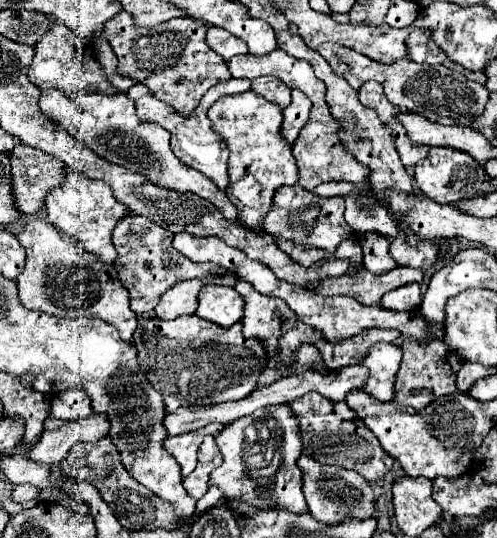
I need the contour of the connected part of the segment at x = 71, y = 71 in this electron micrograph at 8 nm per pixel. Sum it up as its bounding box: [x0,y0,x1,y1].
[29,18,115,94]

